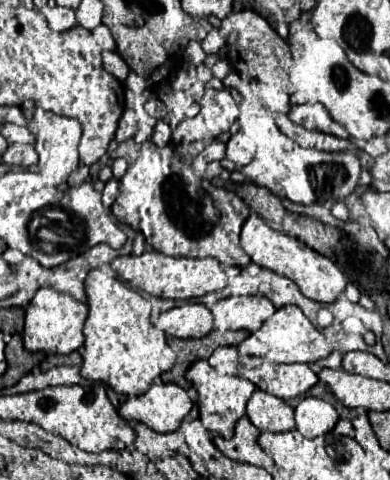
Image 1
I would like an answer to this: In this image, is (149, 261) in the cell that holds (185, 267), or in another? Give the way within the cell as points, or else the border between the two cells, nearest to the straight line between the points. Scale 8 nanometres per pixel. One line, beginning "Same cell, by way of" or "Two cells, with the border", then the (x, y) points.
Same cell, by way of (168, 261)

